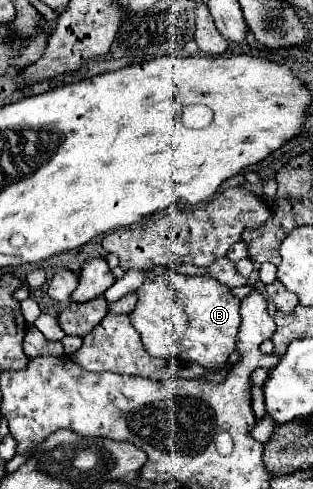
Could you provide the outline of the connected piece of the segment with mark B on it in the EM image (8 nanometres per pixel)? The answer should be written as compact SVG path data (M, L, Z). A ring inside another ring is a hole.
M166 270L154 278L146 278L136 290L138 302L130 314L132 326L140 332L144 350L152 358L178 358L184 364L198 364L206 372L218 372L228 364L228 356L236 350L236 338L240 328L240 304L242 300L232 294L232 290L212 276L186 276L180 272Z

